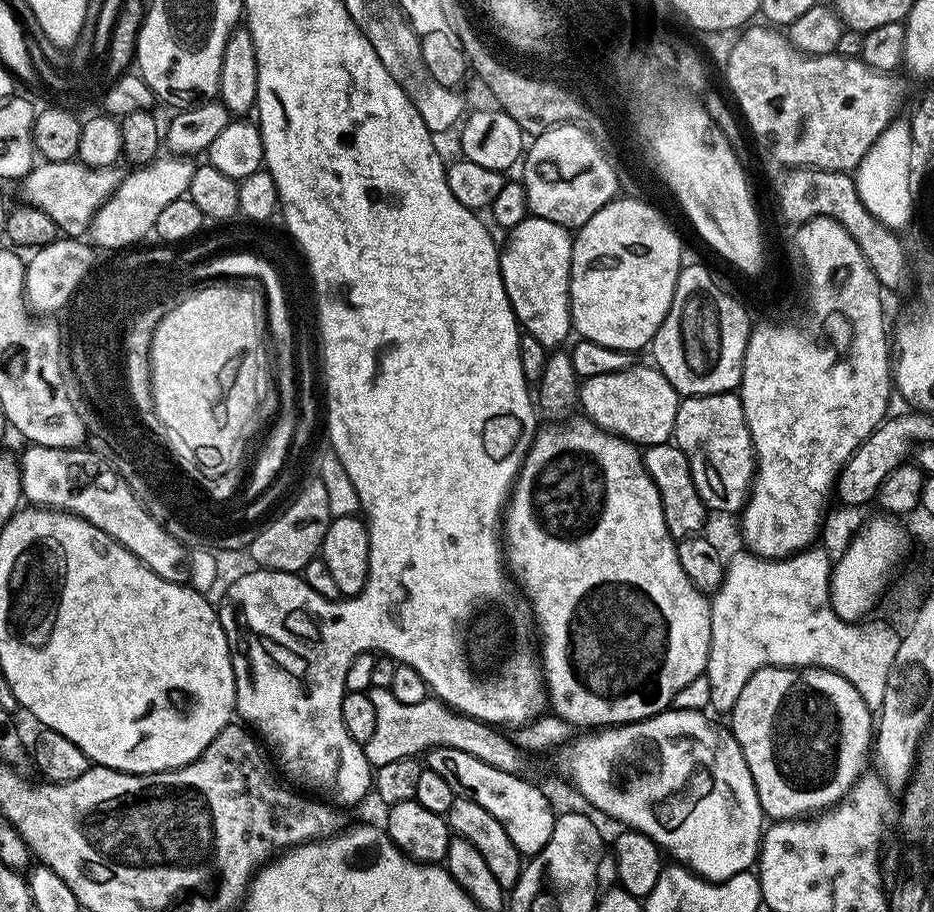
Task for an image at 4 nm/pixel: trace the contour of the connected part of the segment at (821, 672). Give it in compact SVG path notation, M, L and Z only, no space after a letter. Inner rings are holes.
M766 666L754 674L750 674L750 682L742 686L742 694L738 694L738 702L734 702L730 713L730 731L732 737L738 742L742 750L742 758L746 758L746 766L750 766L750 778L754 778L754 786L758 790L758 802L762 806L765 817L769 821L794 820L797 818L808 818L813 814L819 814L834 807L850 789L855 786L856 781L865 775L868 762L870 764L870 753L874 748L874 712L866 706L862 694L854 690L842 674L834 674L825 668L779 668L778 666Z

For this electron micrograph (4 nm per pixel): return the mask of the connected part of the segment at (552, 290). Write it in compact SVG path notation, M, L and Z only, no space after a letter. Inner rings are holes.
M531 214L524 217L518 226L507 233L508 241L500 248L500 273L504 289L508 295L510 306L514 310L517 321L527 335L538 338L542 346L556 350L573 331L572 306L568 303L568 287L572 273L572 241L573 233L567 228L558 226L558 222L550 222L546 218L538 218Z

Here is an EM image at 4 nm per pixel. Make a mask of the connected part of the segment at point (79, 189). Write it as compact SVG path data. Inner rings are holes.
M75 159L62 162L50 160L37 163L35 168L31 168L19 181L18 188L24 195L25 205L46 213L65 237L80 238L91 229L94 214L120 185L122 176L116 171L115 167L91 168Z

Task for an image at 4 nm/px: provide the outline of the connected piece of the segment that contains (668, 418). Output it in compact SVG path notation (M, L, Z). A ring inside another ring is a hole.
M639 364L610 374L583 377L578 384L579 407L582 412L584 408L583 415L603 432L612 432L637 446L667 444L676 430L682 397L659 368Z

